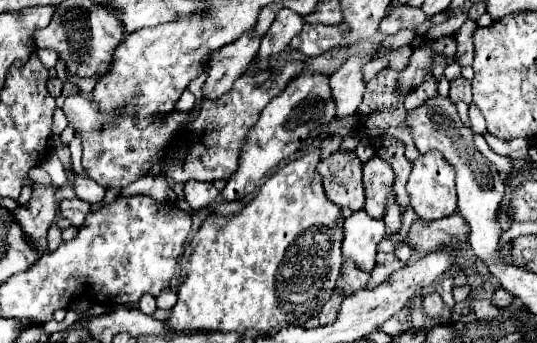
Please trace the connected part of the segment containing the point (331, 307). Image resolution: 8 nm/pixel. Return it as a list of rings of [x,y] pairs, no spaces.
[[[334,290],[332,292],[332,298],[324,304],[324,308],[322,308],[322,312],[320,312],[320,324],[330,324],[334,318],[336,318],[336,314],[338,314],[338,308],[340,308],[340,302],[342,302],[342,292],[340,290]]]

